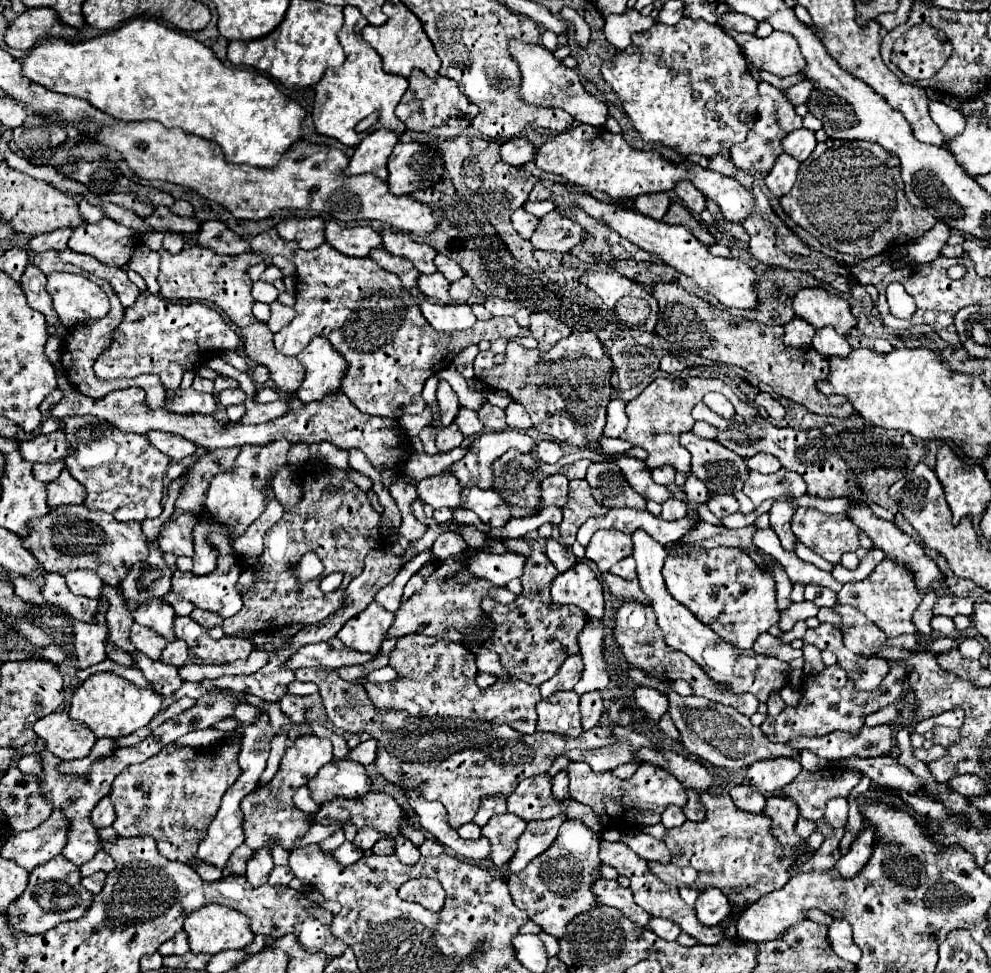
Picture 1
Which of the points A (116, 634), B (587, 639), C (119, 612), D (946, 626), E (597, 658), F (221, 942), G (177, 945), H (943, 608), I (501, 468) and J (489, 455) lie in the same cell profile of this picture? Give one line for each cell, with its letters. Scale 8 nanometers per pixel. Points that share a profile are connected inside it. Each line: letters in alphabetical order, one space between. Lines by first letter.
A C
B E
D
F
G
H
I
J

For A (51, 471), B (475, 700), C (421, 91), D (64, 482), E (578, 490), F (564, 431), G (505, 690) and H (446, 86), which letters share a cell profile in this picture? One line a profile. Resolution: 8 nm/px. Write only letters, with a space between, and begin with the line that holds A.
A
B G
C H
D
E
F

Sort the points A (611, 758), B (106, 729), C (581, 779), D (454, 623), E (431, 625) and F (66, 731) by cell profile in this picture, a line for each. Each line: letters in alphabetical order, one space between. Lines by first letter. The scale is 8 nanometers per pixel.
A
B
C
D E
F

